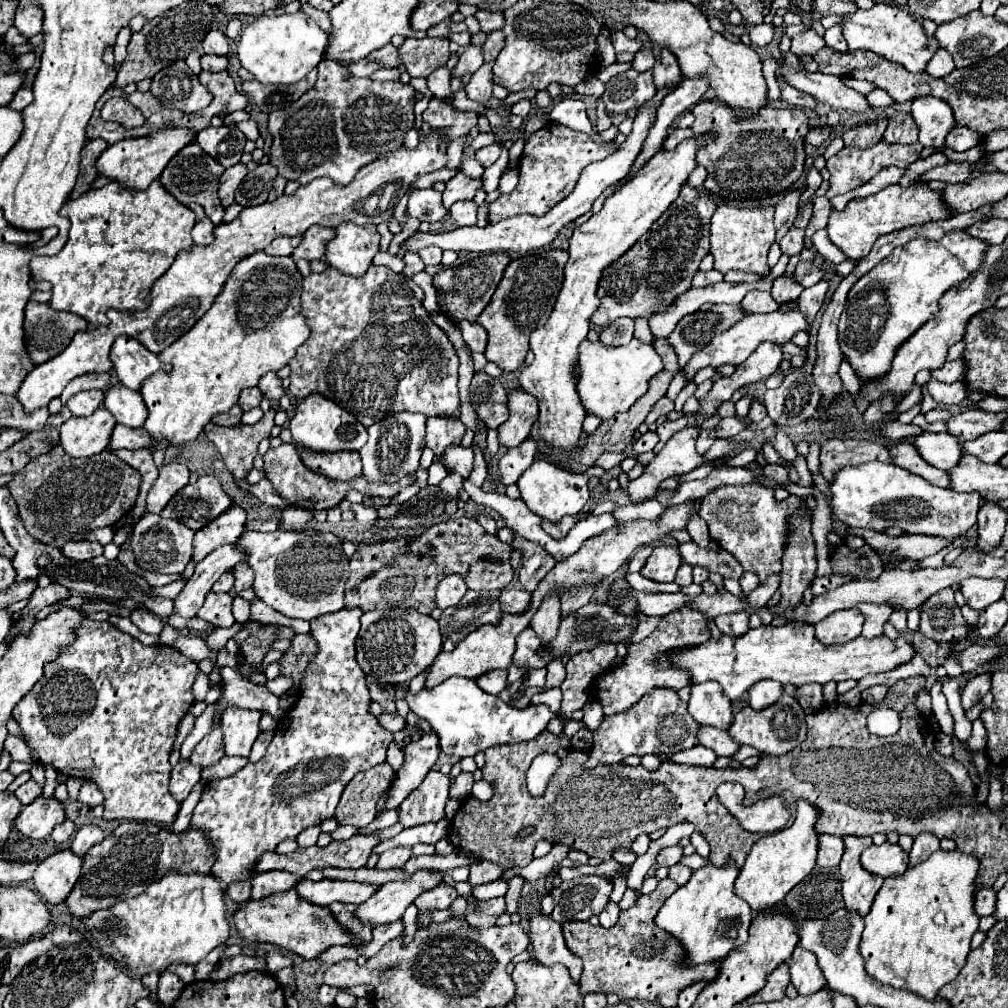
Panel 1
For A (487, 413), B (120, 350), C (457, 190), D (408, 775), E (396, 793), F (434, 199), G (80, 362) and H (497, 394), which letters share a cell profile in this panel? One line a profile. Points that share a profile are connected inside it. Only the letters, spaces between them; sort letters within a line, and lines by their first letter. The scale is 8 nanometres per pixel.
A H
B
C
D E
F
G

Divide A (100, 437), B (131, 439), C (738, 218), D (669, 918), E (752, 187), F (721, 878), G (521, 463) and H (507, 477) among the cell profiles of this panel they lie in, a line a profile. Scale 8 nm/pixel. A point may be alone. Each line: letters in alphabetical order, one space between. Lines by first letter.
A
B
C
D F
E
G H

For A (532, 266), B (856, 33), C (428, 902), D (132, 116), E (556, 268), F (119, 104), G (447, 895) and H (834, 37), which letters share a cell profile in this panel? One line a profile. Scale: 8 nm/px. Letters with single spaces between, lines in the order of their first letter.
A E
B
C G
D F
H

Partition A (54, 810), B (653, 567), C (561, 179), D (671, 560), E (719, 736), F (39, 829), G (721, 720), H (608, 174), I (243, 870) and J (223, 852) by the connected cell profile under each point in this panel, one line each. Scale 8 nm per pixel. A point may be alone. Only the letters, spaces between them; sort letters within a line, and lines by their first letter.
A F
B D
C
E
G
H
I J

